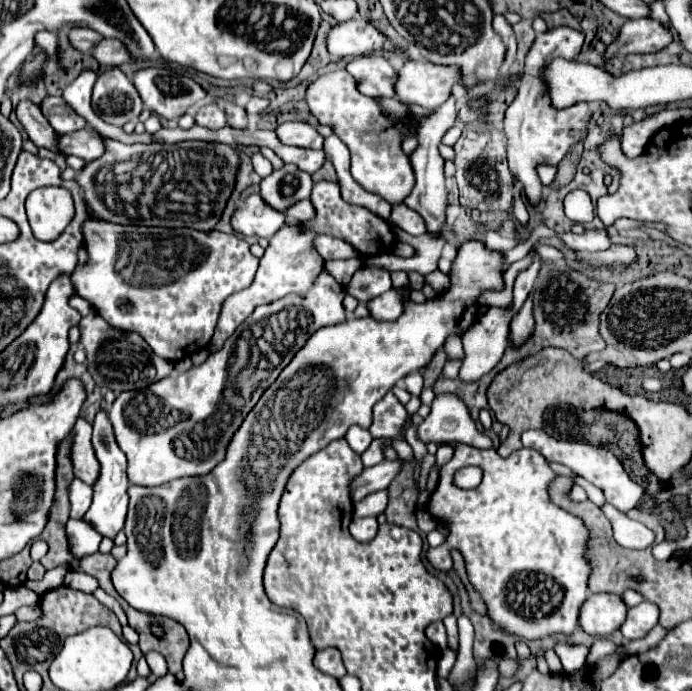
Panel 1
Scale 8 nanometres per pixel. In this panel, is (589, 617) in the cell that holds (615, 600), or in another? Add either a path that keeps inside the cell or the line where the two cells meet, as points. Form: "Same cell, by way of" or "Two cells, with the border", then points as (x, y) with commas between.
Same cell, by way of (604, 615)

